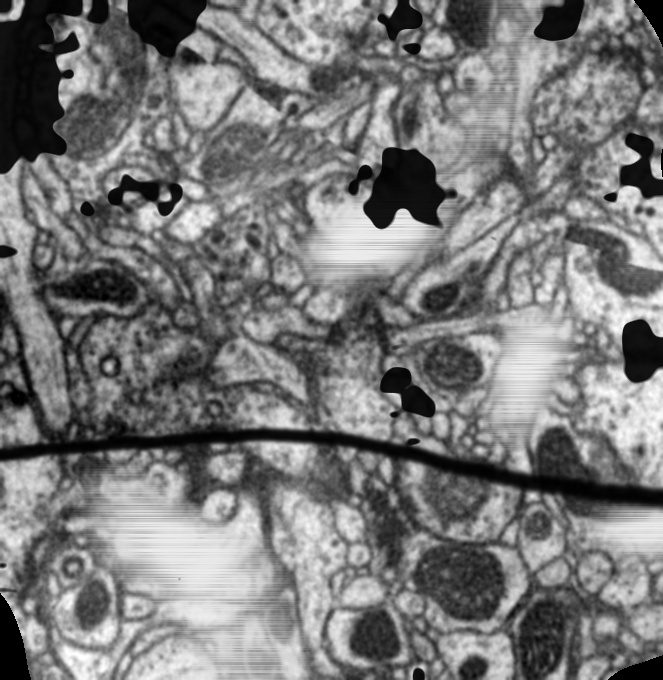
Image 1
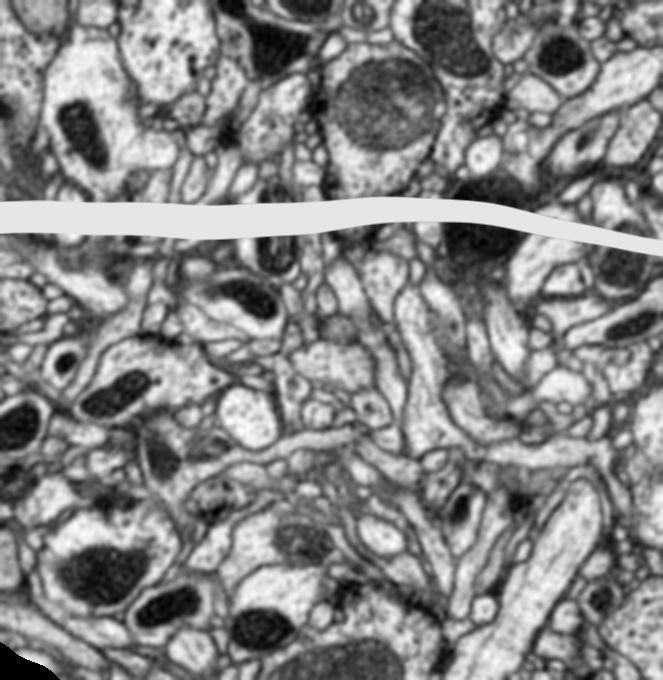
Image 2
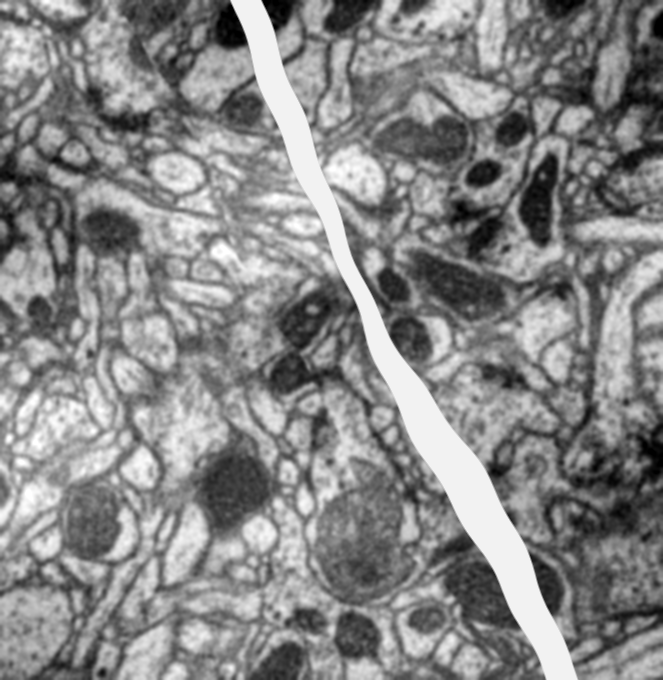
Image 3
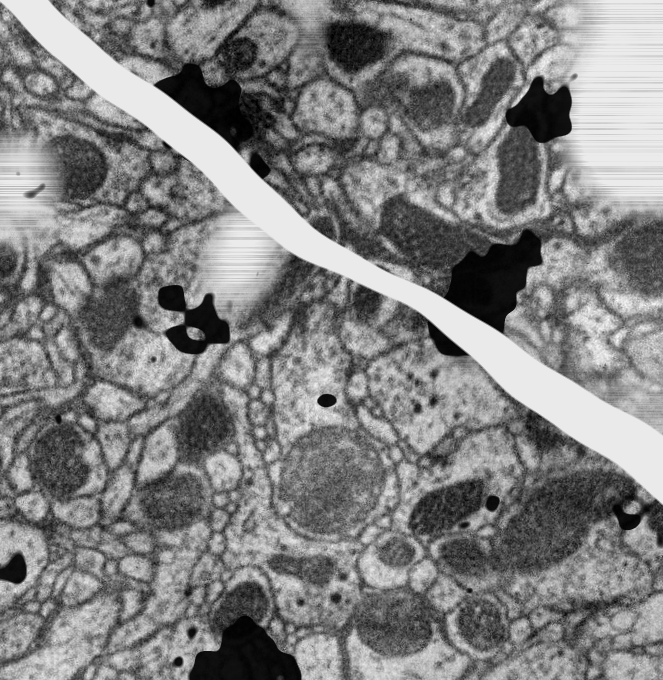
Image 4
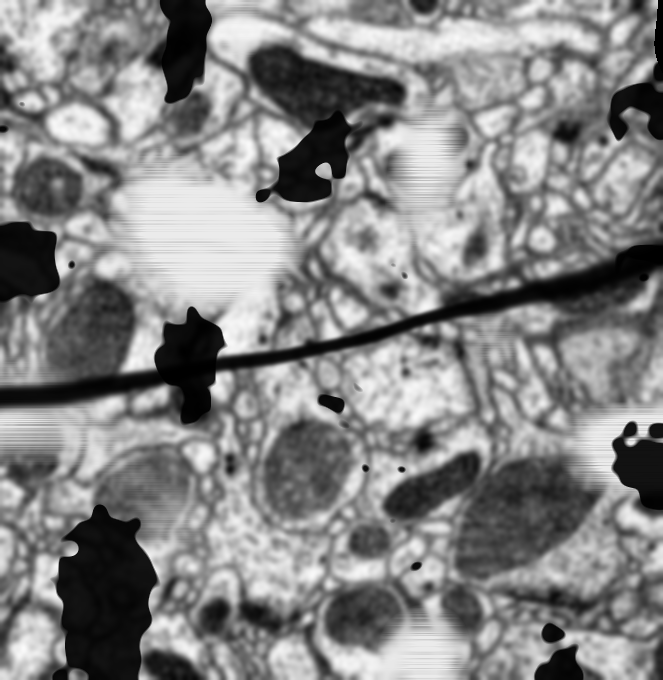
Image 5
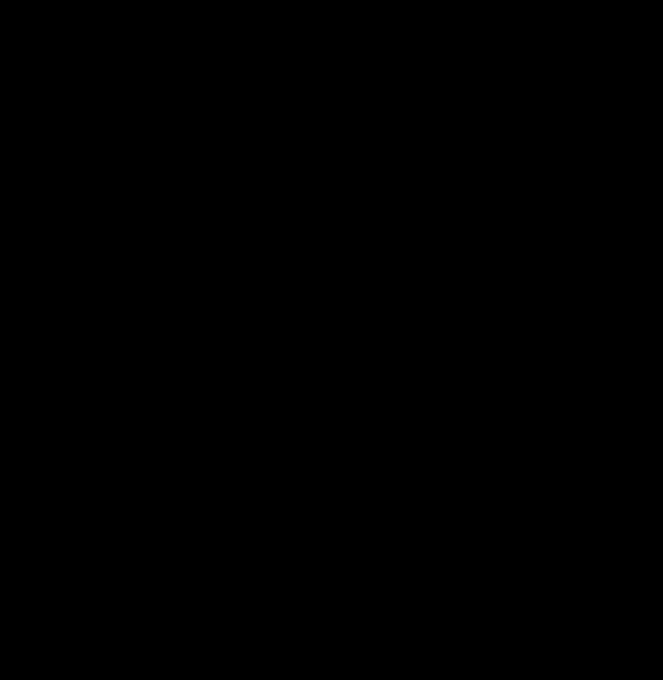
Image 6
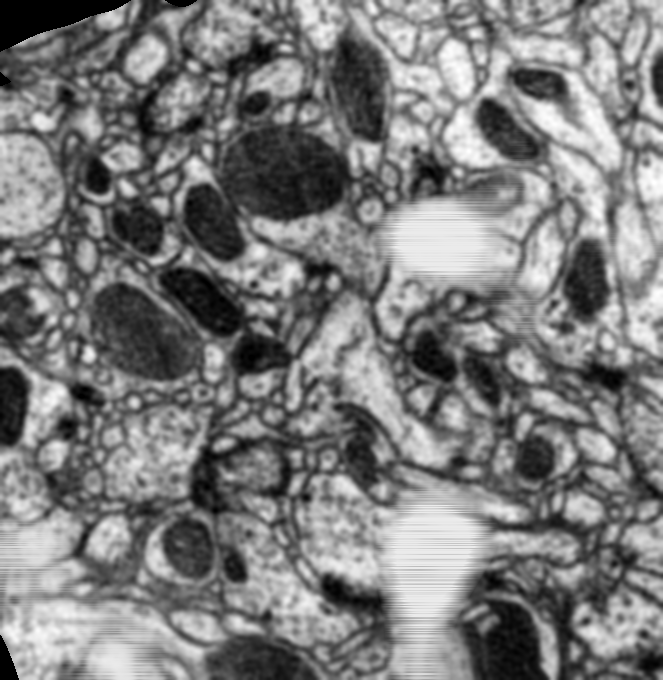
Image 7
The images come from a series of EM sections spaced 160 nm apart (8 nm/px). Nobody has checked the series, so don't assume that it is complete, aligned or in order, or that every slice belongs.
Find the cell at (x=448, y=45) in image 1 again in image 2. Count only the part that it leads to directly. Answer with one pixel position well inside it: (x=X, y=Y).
(x=60, y=425)

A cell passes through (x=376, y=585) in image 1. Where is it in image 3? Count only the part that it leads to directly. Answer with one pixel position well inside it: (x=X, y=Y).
(x=236, y=607)

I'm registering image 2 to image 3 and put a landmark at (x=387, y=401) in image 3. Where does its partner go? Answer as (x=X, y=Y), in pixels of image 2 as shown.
(x=306, y=184)

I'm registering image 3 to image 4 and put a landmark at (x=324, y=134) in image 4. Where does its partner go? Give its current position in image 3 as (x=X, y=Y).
(x=342, y=189)

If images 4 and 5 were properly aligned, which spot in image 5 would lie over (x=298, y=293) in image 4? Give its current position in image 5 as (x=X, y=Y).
(x=281, y=316)

